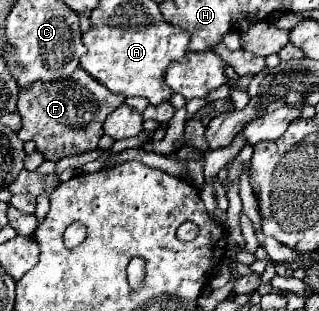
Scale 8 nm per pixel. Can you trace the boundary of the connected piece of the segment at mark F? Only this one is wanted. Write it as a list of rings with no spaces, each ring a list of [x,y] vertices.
[[[77,68],[67,80],[59,80],[59,84],[35,84],[35,88],[29,88],[27,92],[21,90],[17,112],[23,120],[23,128],[19,130],[19,138],[25,142],[33,140],[37,144],[37,152],[51,162],[97,150],[105,118],[123,102],[123,94],[109,92],[95,78]]]

